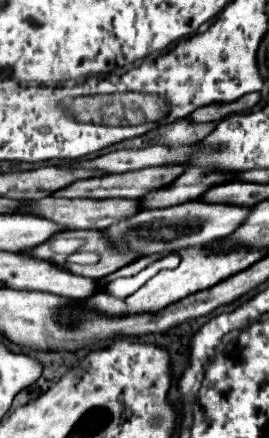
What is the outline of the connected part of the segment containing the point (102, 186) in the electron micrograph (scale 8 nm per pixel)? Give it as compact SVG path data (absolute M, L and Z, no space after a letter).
M156 166L142 168L136 172L124 174L104 174L94 178L84 178L68 184L54 192L54 196L62 198L138 198L142 192L150 188L162 188L162 184L170 184L174 176L184 172L182 166Z

